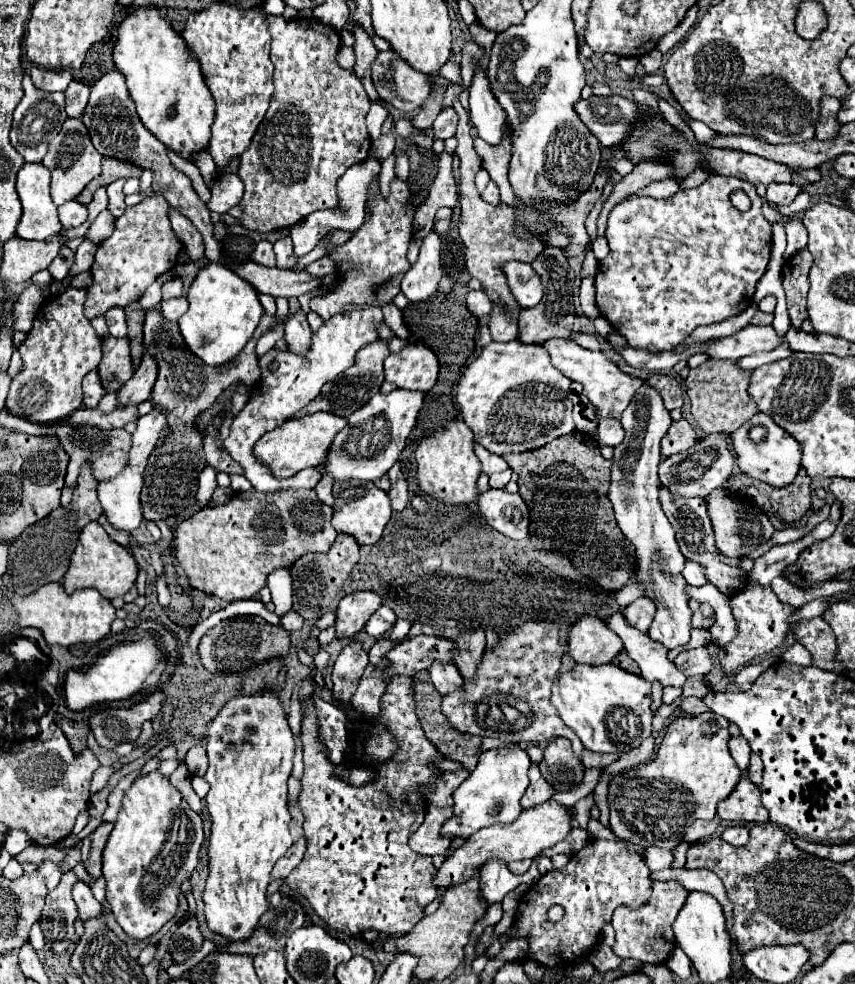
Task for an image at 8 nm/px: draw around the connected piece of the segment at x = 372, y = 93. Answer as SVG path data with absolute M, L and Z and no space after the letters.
M354 27L352 33L354 33L354 37L356 37L356 43L354 43L354 53L356 53L354 71L356 71L356 75L362 79L362 85L364 85L364 89L366 89L368 97L382 103L382 99L376 95L376 89L374 89L374 85L372 85L372 77L370 77L372 59L376 59L378 49L376 49L372 37L370 37L362 27Z

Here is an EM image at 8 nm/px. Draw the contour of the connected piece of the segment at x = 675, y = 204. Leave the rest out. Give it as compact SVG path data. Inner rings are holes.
M708 177L700 187L680 189L670 199L632 197L632 199L622 201L614 209L616 211L610 213L610 217L608 217L608 229L606 229L606 239L610 243L610 255L608 255L608 259L602 259L600 261L598 273L596 273L596 303L598 303L598 309L600 309L602 317L606 317L610 321L610 325L620 335L626 337L626 341L628 341L630 347L644 349L644 351L650 351L650 353L670 351L676 345L684 343L696 327L710 325L710 323L720 323L720 321L724 321L724 319L728 319L732 315L738 315L738 313L742 313L744 309L750 307L752 297L754 297L756 283L766 273L768 259L770 259L770 241L772 241L772 225L762 215L762 199L756 195L756 187L754 185L750 185L750 183L742 181L742 179L736 179L736 177ZM738 189L742 189L750 197L750 201L752 201L752 207L746 213L740 213L732 205L732 201L730 201L730 195L734 191L738 191Z

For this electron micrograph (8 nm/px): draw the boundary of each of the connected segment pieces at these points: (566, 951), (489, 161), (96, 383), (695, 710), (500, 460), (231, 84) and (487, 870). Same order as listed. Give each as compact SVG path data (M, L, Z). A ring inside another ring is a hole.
M590 841L584 849L570 857L564 869L542 875L522 897L514 921L516 937L530 937L528 959L546 967L564 967L578 955L586 955L598 945L604 923L610 921L616 905L638 907L650 897L650 869L638 853L626 851L614 841ZM562 905L566 915L558 923L548 921L548 909Z
M506 127L504 139L496 147L492 147L490 143L484 143L480 137L476 137L474 149L482 157L482 163L484 163L482 167L490 173L492 181L498 185L502 201L510 207L516 207L518 199L514 197L510 183L508 183L508 163L512 157L512 129Z
M90 371L84 381L82 381L82 389L84 389L84 407L92 409L92 407L98 407L100 399L106 395L104 387L100 387L100 377L98 377L98 371Z
M688 697L688 699L682 703L680 709L682 709L684 713L688 713L688 715L700 715L700 713L706 711L706 705L704 705L698 697Z
M476 443L474 452L480 460L480 463L482 463L482 471L484 471L486 475L492 475L492 473L498 473L498 471L508 469L508 463L504 461L504 457L500 457L500 455L494 454L488 451L488 449L484 449L482 445Z
M214 1L208 9L196 11L188 17L182 37L200 59L206 85L216 101L210 155L218 167L224 167L232 157L238 157L248 149L274 91L268 15L262 7L242 9L236 3Z
M490 859L480 867L480 891L490 905L502 901L504 895L514 891L520 883L522 877L508 871L508 863L500 859Z

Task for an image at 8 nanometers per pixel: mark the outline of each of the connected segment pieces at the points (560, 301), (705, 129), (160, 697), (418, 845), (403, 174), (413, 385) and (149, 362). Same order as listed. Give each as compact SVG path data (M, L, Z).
M546 245L544 251L532 261L532 267L542 279L544 299L536 307L520 311L520 333L518 333L520 341L522 343L542 343L550 337L570 337L574 317L576 317L574 315L576 313L576 305L574 305L576 273L574 273L568 257L564 255L562 249Z
M688 121L688 125L690 125L690 129L694 131L694 135L696 137L702 137L702 143L708 143L708 141L714 141L720 133L714 133L708 125L702 125L700 121Z
M154 691L146 701L132 705L128 709L98 711L90 719L90 727L94 731L96 741L106 749L114 749L114 745L124 741L136 741L144 721L154 721L164 701L166 701L166 693Z
M428 807L426 809L426 819L424 823L418 827L418 831L414 831L408 839L408 845L412 847L412 851L420 853L420 855L444 855L446 849L450 847L450 839L440 835L440 827L444 825L444 821L448 821L452 817L452 807Z
M398 155L398 161L396 161L396 177L406 181L408 177L408 171L410 171L410 161L408 161L408 155Z
M412 343L400 353L390 353L384 361L386 381L400 389L430 391L438 379L438 359L432 349Z
M144 353L144 359L140 363L140 367L136 369L136 375L132 375L132 379L118 391L118 403L120 405L140 405L148 399L148 395L152 393L154 381L156 381L156 361L152 359L152 355Z

